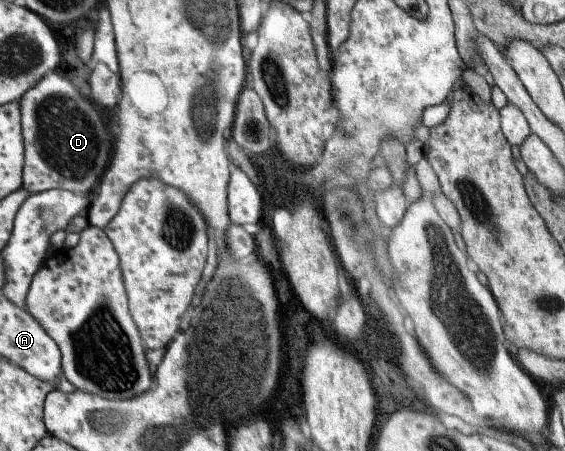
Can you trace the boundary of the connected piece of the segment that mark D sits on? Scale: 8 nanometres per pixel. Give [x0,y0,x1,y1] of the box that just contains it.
[21,72,112,195]

